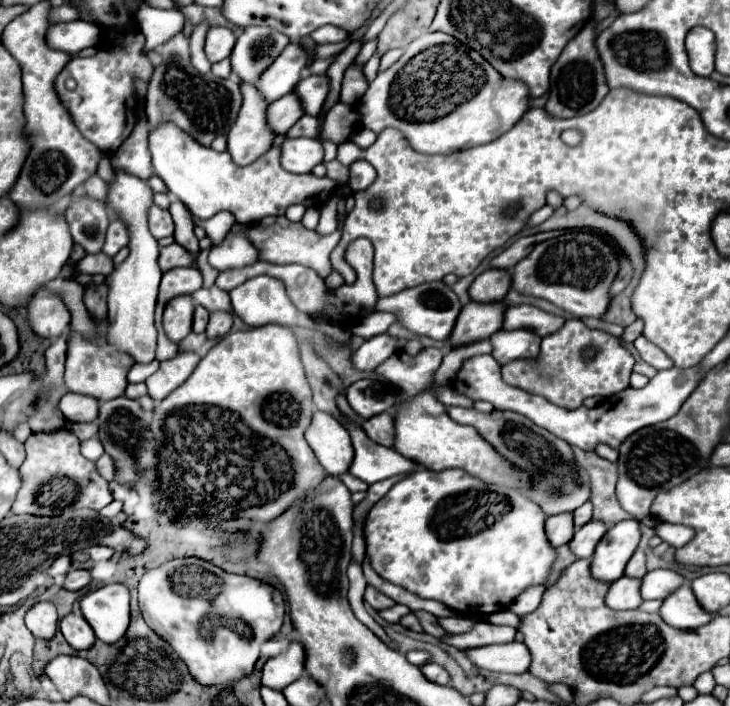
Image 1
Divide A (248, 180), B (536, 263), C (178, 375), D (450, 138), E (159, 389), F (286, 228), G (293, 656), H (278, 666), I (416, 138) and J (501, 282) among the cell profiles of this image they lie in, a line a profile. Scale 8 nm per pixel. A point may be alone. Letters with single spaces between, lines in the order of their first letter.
A
B
C E
D I
F
G H
J

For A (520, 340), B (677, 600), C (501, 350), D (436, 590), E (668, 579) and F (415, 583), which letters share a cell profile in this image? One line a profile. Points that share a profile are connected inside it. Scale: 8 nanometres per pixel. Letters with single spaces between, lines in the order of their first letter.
A C
B
D F
E

